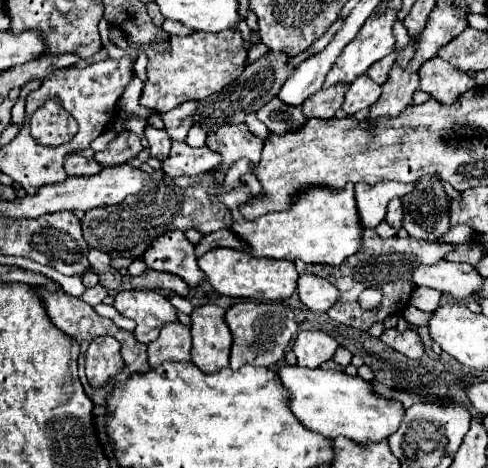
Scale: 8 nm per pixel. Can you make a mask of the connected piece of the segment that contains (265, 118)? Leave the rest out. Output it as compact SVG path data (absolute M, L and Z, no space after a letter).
M270 99L262 109L256 113L258 119L268 127L272 135L282 135L284 131L296 131L300 123L306 123L308 119L302 113L300 107L288 107L286 103L280 103L280 99Z

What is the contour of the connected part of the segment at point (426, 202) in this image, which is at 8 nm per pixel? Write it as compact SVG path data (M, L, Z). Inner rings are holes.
M422 177L416 189L402 197L404 201L404 229L410 237L422 241L436 241L448 229L448 195L438 177Z

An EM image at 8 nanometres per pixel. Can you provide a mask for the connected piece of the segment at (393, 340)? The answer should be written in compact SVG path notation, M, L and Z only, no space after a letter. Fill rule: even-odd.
M386 329L380 335L380 341L388 345L390 349L410 357L410 359L420 359L424 355L424 345L422 339L416 331L398 331L398 329Z

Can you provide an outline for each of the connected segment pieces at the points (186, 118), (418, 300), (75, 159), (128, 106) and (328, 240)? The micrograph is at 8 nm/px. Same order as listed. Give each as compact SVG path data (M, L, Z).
M188 101L188 103L180 103L180 107L162 115L162 121L172 141L186 139L188 129L192 127L192 111L196 111L196 107L198 107L198 101Z
M418 287L414 290L414 293L412 293L410 303L412 303L416 309L420 309L420 311L432 313L432 311L438 307L441 295L442 293L436 291L436 289Z
M70 155L64 161L64 169L68 175L94 175L100 171L100 163L96 159L84 159L80 155Z
M134 73L131 81L128 83L128 89L124 89L126 93L120 97L120 103L118 103L120 117L126 117L126 119L128 117L140 117L140 119L148 119L150 117L150 111L138 103L143 86L143 82Z
M250 171L242 177L242 185L238 189L216 193L210 199L224 203L232 213L230 231L238 239L242 239L250 247L252 257L274 257L288 261L304 261L304 263L324 263L324 265L340 265L344 259L354 255L362 241L362 225L356 211L354 185L348 183L340 191L332 191L330 187L312 187L312 191L304 191L304 195L296 195L296 203L292 209L268 213L254 221L246 221L240 215L242 201L260 195L260 181Z

